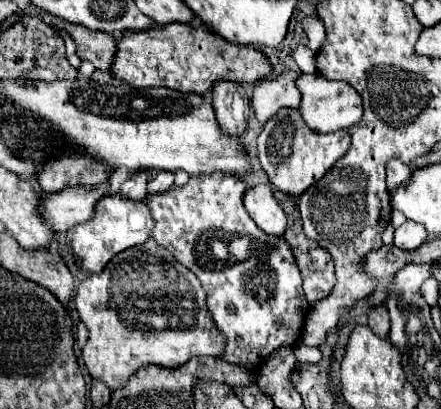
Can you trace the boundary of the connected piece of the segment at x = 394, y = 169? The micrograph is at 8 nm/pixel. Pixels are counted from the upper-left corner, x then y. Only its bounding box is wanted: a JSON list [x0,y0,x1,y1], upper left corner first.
[386,159,412,191]

